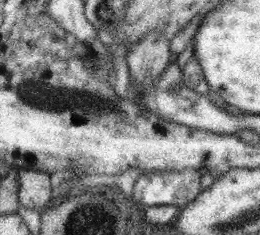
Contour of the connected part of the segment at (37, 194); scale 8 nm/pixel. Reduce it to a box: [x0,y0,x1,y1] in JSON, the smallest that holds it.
[18,168,52,211]

